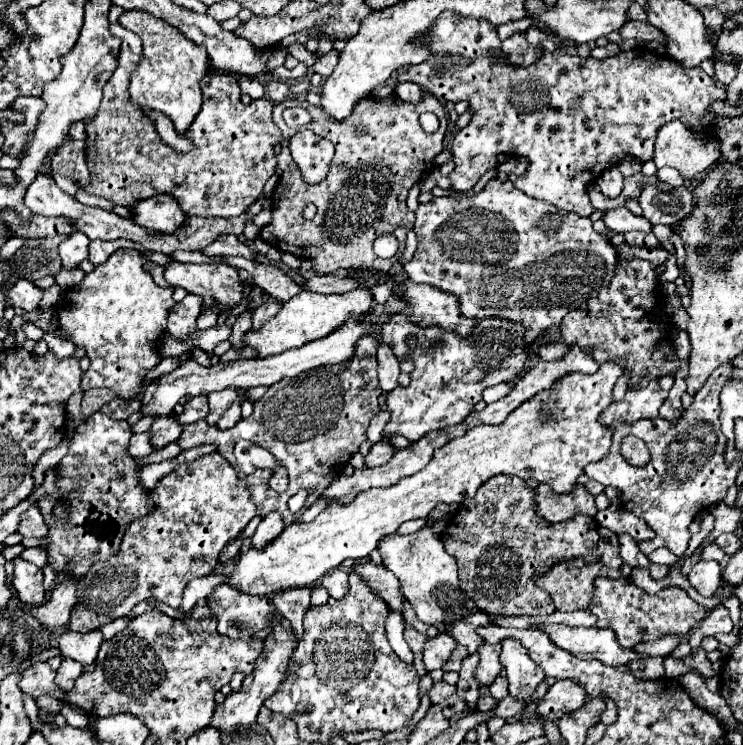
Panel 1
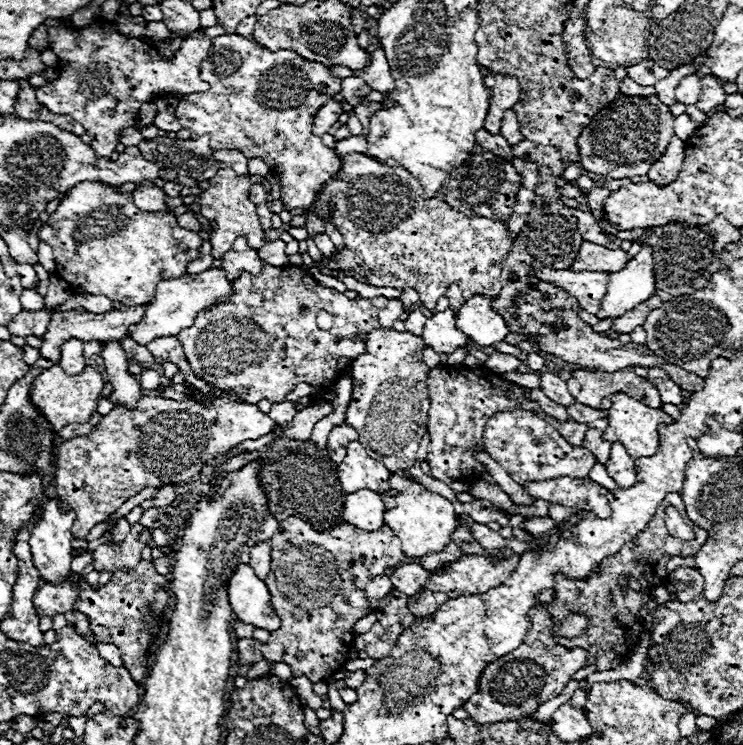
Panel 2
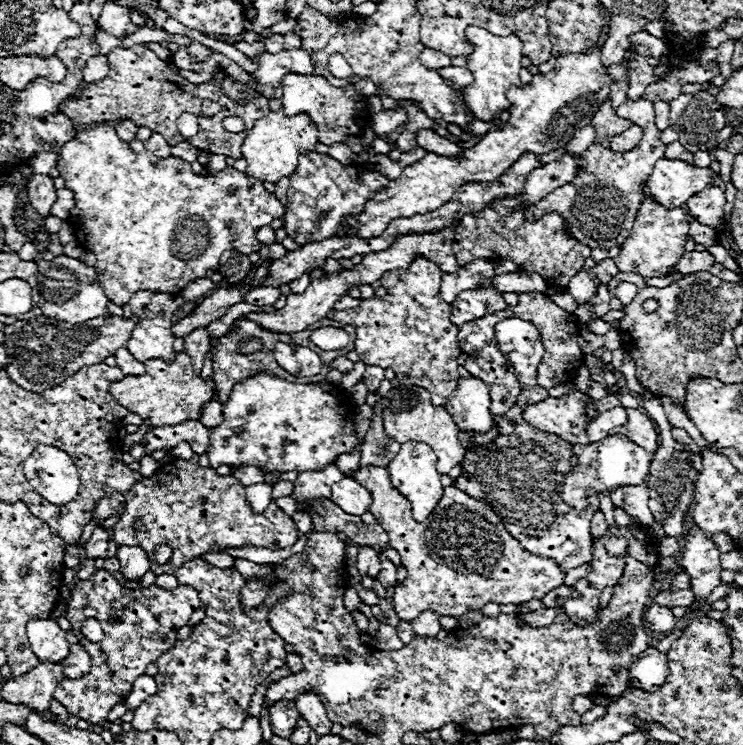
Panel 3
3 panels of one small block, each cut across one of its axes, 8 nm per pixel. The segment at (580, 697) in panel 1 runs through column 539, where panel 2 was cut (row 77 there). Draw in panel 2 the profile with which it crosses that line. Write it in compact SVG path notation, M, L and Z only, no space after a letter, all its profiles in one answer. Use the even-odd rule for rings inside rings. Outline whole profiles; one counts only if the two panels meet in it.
M704 76L700 82L702 82L702 94L700 94L700 100L696 102L696 106L702 112L708 114L716 106L722 106L724 104L726 92L722 90L722 86L718 84L718 80L714 76Z

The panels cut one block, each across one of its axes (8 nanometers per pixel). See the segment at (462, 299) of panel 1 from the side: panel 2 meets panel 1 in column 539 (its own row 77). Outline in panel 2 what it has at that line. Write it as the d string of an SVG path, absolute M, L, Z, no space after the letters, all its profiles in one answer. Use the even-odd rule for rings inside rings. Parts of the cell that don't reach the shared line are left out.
M222 34L212 40L210 56L200 64L200 78L210 84L208 92L186 94L176 106L174 116L180 120L180 126L190 130L192 136L210 136L210 148L230 148L240 150L246 158L262 158L270 172L280 180L280 200L286 204L286 210L302 208L306 210L320 186L340 170L340 158L334 148L322 144L320 136L312 134L312 120L316 112L340 94L342 80L332 76L322 64L312 64L294 52L270 52L268 48L256 44L254 38L244 38L238 34Z

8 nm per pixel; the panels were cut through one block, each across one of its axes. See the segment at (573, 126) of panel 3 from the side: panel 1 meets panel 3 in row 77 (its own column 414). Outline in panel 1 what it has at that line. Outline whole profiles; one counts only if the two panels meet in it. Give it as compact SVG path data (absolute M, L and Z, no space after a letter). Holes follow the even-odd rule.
M422 528L416 534L408 536L384 536L378 548L384 566L400 580L402 594L414 606L418 618L424 624L432 624L440 628L440 632L448 632L448 624L454 624L460 618L458 614L472 614L478 610L470 596L460 590L456 576L456 560L444 550L442 540L430 528Z

